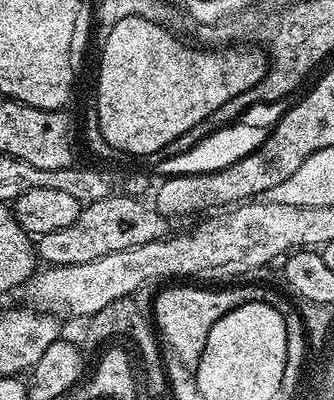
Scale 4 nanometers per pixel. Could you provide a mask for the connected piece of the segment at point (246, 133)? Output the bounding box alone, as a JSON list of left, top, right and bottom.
[153,97,294,178]

